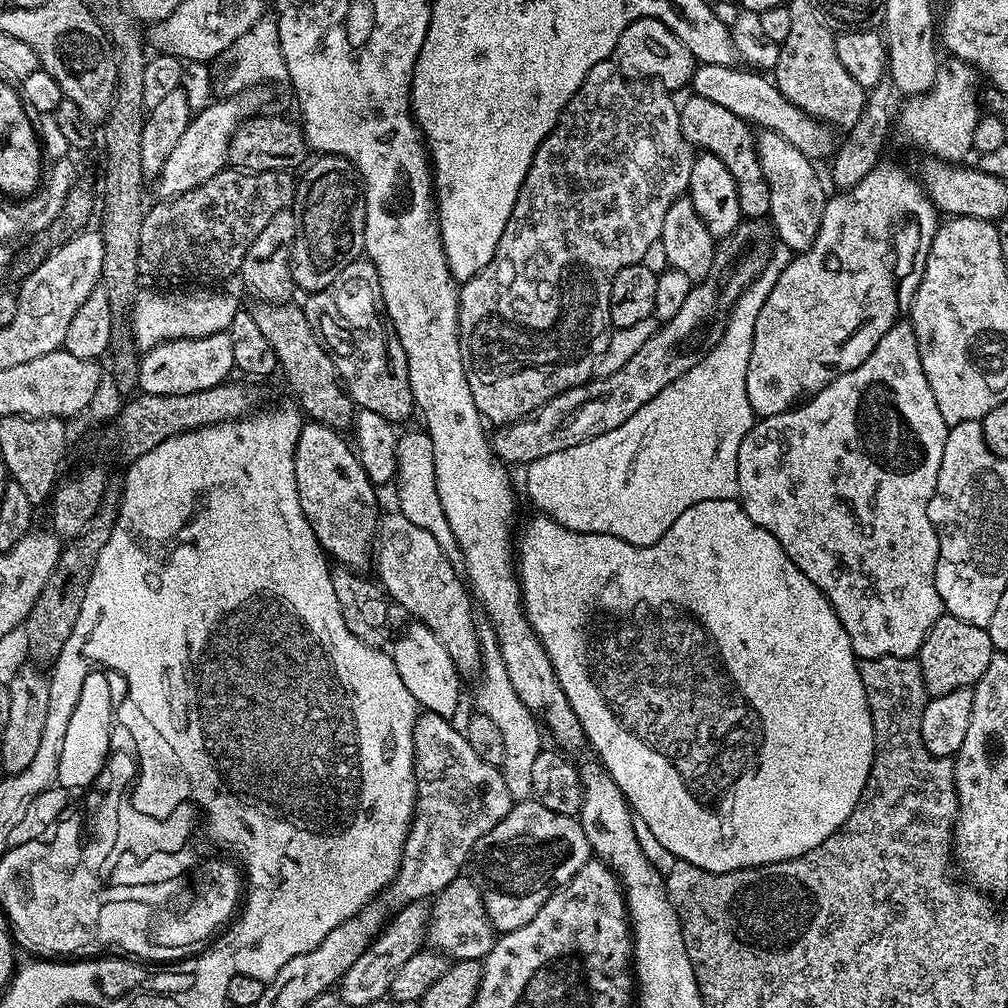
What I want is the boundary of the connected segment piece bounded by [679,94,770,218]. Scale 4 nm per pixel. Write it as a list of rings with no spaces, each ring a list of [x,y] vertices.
[[[695,94],[689,95],[685,104],[679,105],[680,125],[682,134],[688,139],[693,149],[713,152],[722,162],[730,174],[734,174],[738,186],[738,200],[740,214],[744,218],[764,218],[770,213],[770,186],[762,174],[760,159],[756,153],[756,136],[747,120],[738,114],[726,110],[718,102]]]

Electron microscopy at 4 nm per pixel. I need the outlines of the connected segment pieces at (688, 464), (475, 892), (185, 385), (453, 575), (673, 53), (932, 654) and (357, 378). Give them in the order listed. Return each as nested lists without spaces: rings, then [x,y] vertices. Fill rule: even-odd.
[[[733,304],[727,320],[728,325],[725,326],[720,341],[712,349],[709,347],[697,359],[696,365],[690,370],[686,370],[686,374],[682,374],[674,382],[670,382],[666,386],[666,390],[654,394],[654,398],[650,398],[650,402],[646,402],[634,414],[630,414],[630,418],[626,418],[626,422],[622,422],[622,426],[601,436],[584,440],[582,443],[573,444],[562,451],[554,451],[548,455],[540,456],[527,465],[528,496],[540,507],[537,509],[542,510],[543,515],[547,516],[549,520],[558,521],[562,526],[575,532],[610,534],[614,538],[622,538],[622,542],[630,542],[634,546],[645,548],[658,542],[662,538],[662,534],[666,534],[666,530],[670,530],[674,526],[674,522],[678,522],[678,518],[682,514],[686,514],[686,510],[690,510],[690,506],[697,505],[698,502],[728,500],[737,497],[738,449],[742,444],[742,438],[746,438],[746,434],[754,423],[750,398],[746,398],[746,370],[750,366],[750,352],[754,350],[754,326],[758,323],[758,314],[757,312],[748,312],[748,316],[740,316],[740,308]]]
[[[461,874],[446,886],[439,896],[430,904],[430,915],[426,921],[426,940],[436,947],[437,953],[457,960],[483,961],[489,950],[498,939],[498,933],[492,927],[492,919],[484,909],[484,898],[481,889],[476,889],[475,879],[467,880]]]
[[[227,331],[193,340],[166,340],[141,355],[139,362],[138,388],[146,395],[184,395],[208,391],[225,383],[236,366],[234,342],[230,342]]]
[[[392,510],[389,516],[388,513],[381,515],[378,547],[374,552],[374,569],[379,583],[395,603],[397,600],[412,615],[413,621],[425,624],[440,639],[457,670],[468,674],[481,667],[482,640],[476,637],[473,597],[458,568],[456,573],[455,566],[448,560],[451,560],[449,553],[438,546],[434,534],[422,530],[422,526],[414,526],[414,522],[399,510]]]
[[[636,20],[626,26],[626,30],[622,30],[622,38],[618,38],[614,59],[620,65],[622,75],[628,77],[629,81],[657,80],[664,90],[687,89],[698,67],[690,50],[686,50],[686,46],[661,20]]]
[[[941,614],[926,634],[918,653],[922,678],[929,697],[950,694],[959,688],[975,685],[982,674],[986,674],[986,666],[990,666],[993,655],[992,639],[987,627]]]
[[[367,258],[350,262],[326,290],[311,293],[307,300],[309,317],[320,316],[318,335],[328,355],[335,360],[336,374],[353,405],[393,422],[404,420],[414,412],[416,399],[410,388],[406,354],[390,327],[374,262]]]

